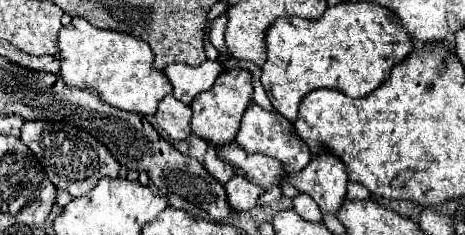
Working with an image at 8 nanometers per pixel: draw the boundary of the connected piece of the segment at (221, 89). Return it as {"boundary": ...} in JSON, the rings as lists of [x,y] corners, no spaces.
{"boundary":[[[228,69],[228,71],[222,71],[216,79],[216,83],[196,95],[196,99],[192,101],[192,135],[204,139],[206,143],[210,145],[226,145],[226,143],[232,143],[238,129],[240,129],[240,119],[246,111],[246,107],[250,105],[252,101],[252,77],[246,69]]]}

